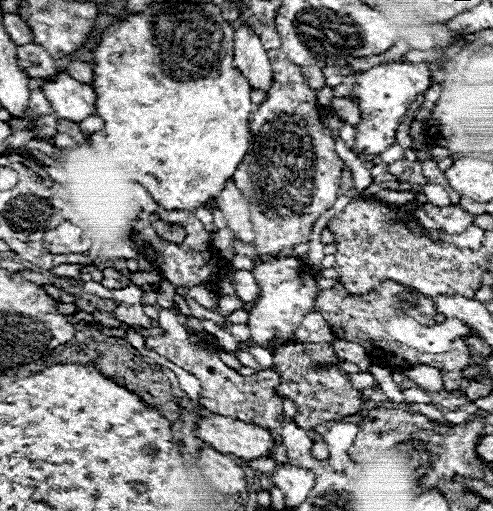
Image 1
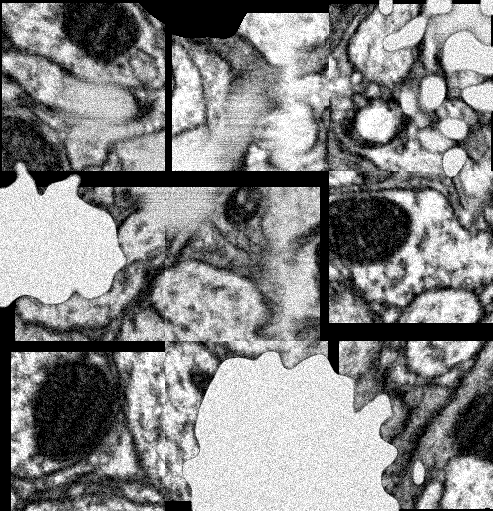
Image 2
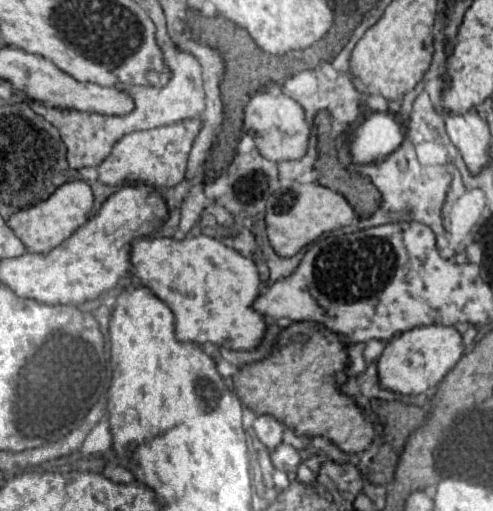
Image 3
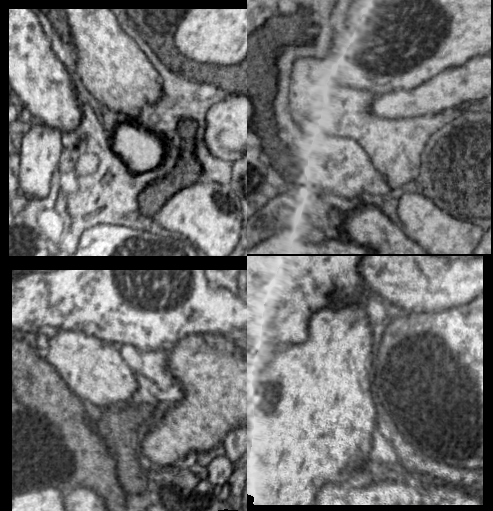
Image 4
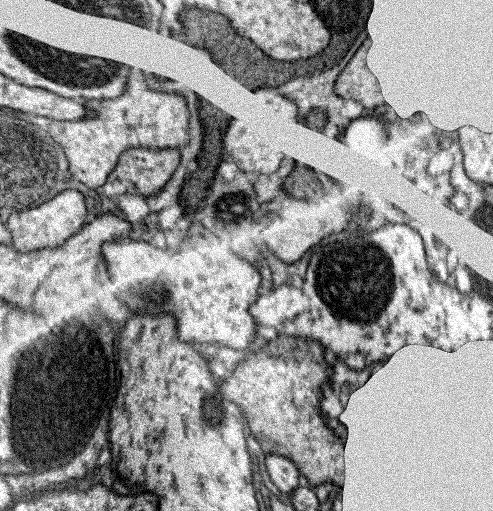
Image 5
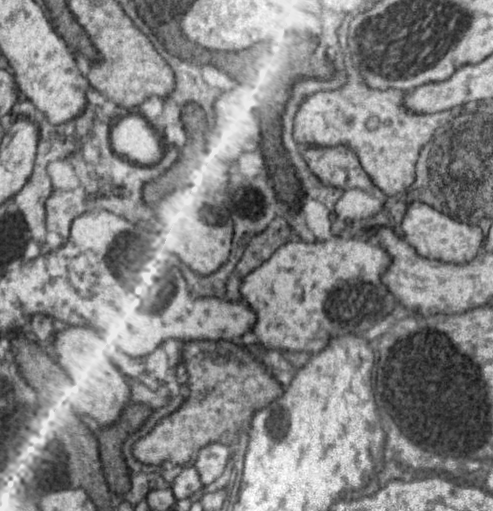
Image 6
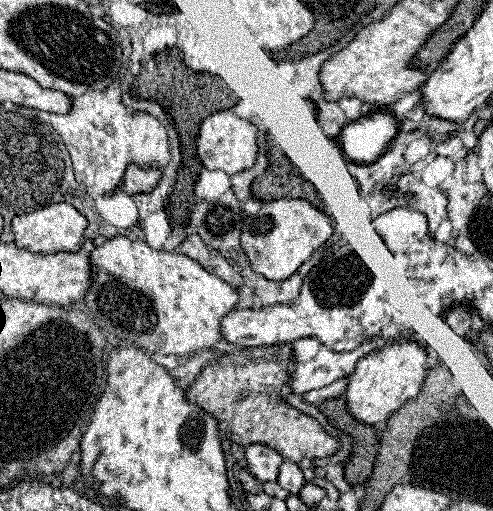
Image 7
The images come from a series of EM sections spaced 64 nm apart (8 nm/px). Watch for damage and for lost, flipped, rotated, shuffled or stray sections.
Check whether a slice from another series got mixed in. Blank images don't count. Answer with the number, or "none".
1

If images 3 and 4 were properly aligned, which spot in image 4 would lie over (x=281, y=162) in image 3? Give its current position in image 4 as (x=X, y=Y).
(x=223, y=162)

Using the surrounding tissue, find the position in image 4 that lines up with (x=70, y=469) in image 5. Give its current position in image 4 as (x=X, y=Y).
(x=424, y=464)

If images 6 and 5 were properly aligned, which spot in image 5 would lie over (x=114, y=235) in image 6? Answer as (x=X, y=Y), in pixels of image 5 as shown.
(x=381, y=252)

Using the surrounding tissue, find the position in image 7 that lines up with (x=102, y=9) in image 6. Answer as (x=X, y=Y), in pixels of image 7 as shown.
(x=424, y=5)

